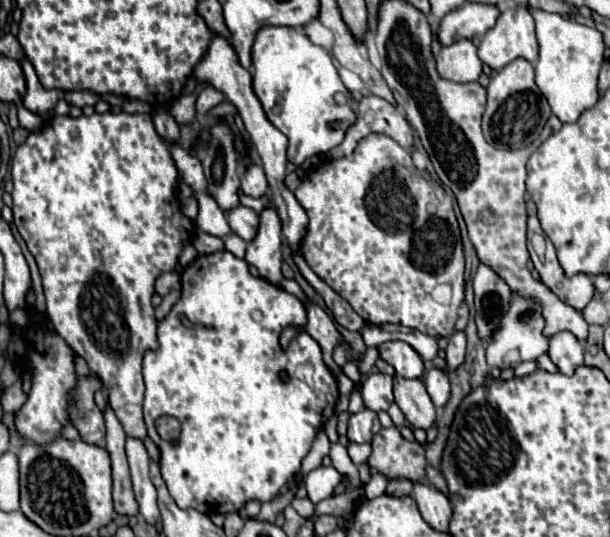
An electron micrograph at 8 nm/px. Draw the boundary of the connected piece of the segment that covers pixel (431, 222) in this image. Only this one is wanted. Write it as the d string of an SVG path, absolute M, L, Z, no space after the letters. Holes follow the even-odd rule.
M371 133L357 143L351 157L327 161L305 175L295 197L309 215L309 229L303 241L305 261L331 289L349 301L357 315L371 325L397 323L431 337L453 335L457 309L465 299L465 261L459 225L451 197L413 167L411 155L403 147L387 135ZM435 281L451 287L449 305L441 305L429 293Z

